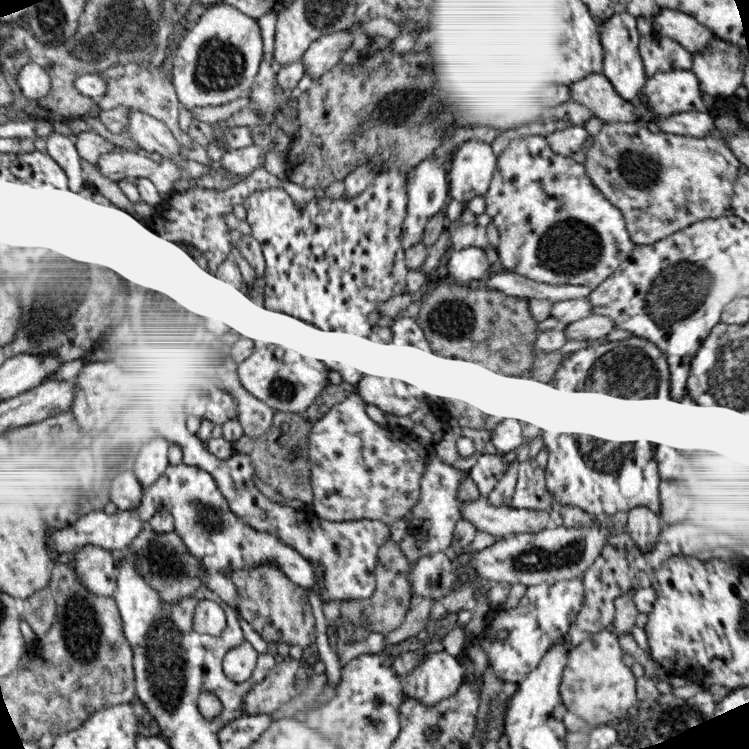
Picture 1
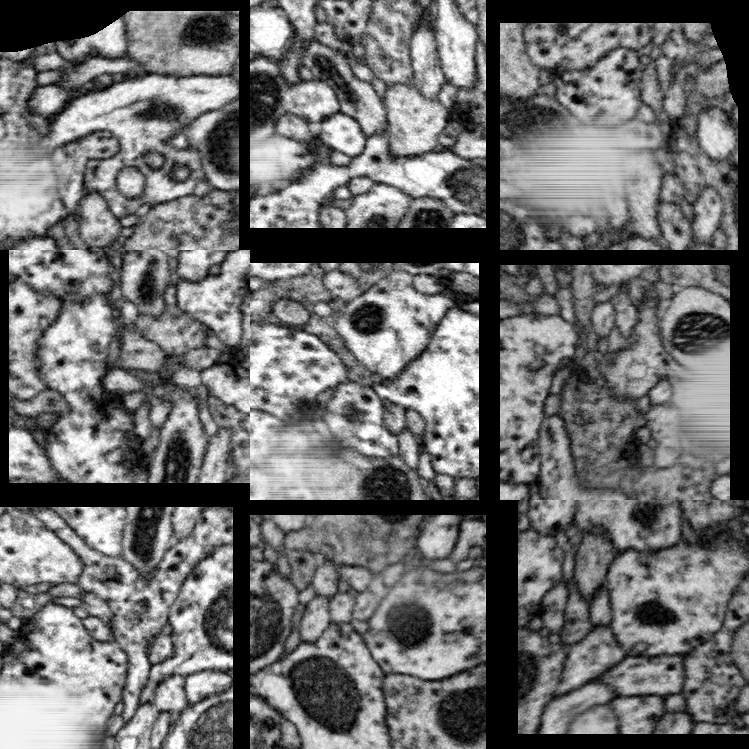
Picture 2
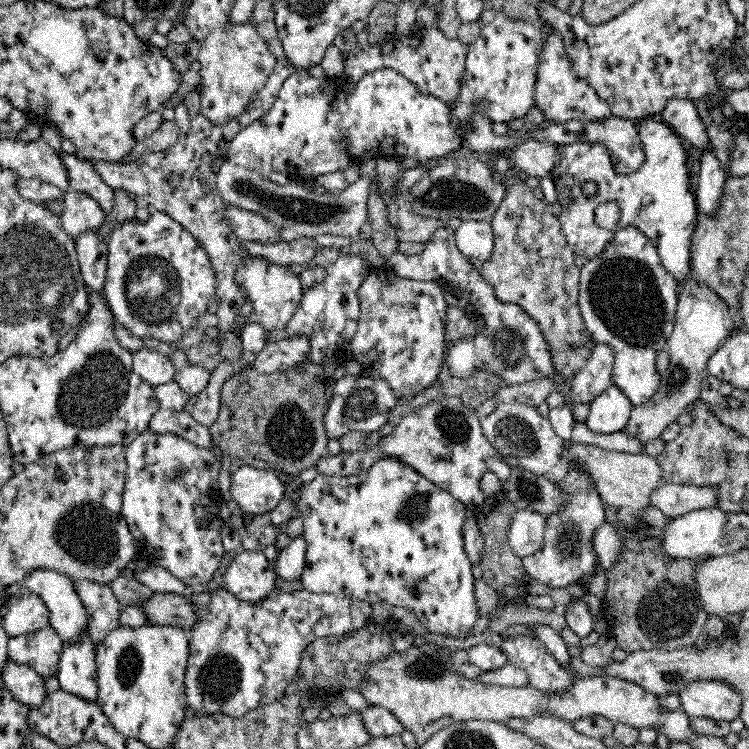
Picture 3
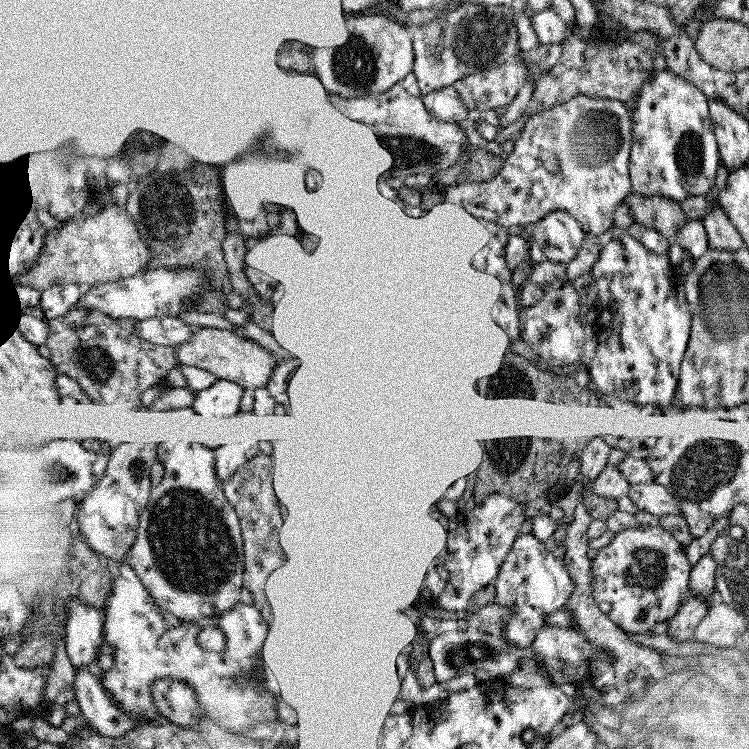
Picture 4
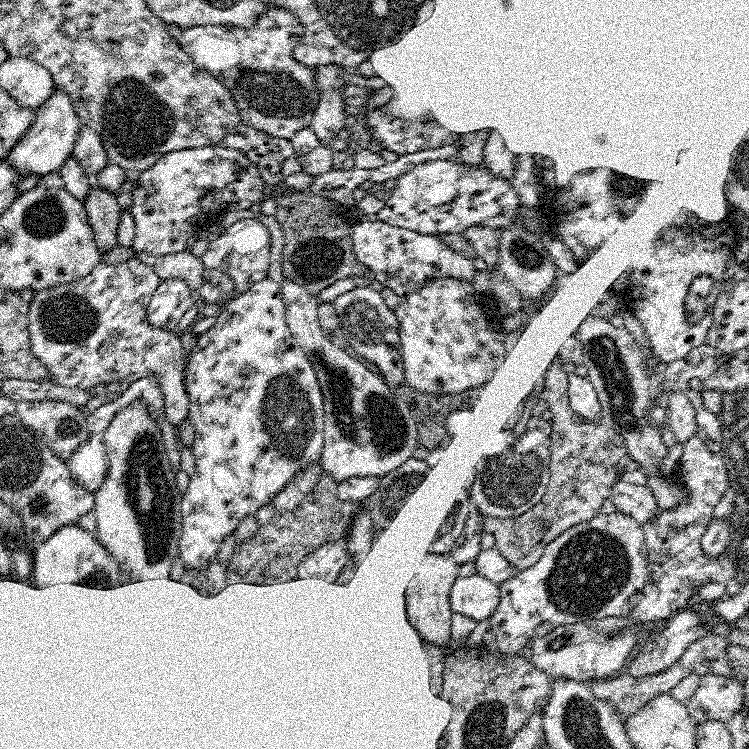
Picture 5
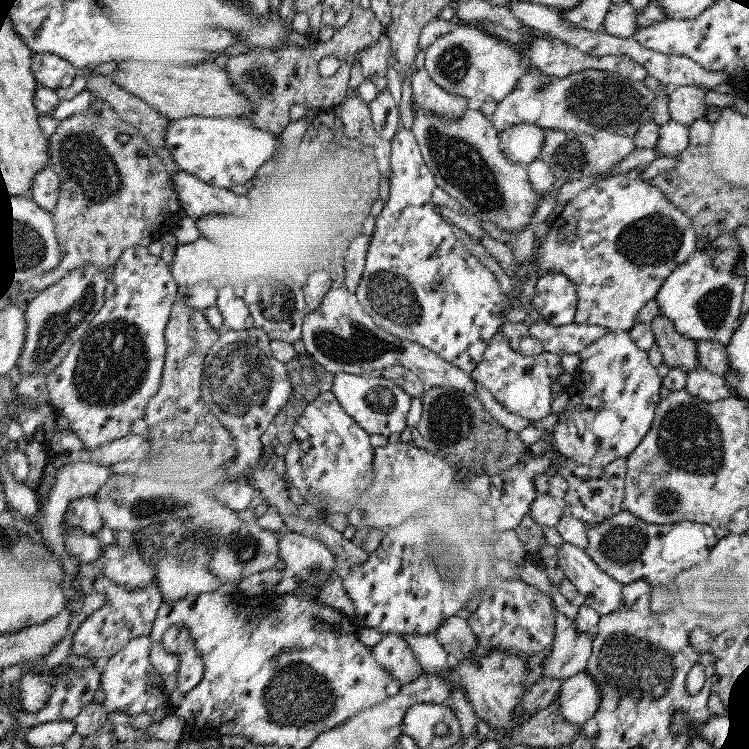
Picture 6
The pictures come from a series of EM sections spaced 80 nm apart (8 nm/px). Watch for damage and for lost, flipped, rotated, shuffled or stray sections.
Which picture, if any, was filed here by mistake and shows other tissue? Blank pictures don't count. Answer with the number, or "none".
none

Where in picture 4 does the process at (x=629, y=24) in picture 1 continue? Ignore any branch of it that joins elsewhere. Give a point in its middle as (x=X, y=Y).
(x=735, y=139)

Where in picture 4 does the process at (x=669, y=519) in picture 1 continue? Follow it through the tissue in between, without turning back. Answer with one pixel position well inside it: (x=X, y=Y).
(x=724, y=624)

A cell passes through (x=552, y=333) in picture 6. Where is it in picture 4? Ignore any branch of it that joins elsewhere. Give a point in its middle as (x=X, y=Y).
(x=592, y=248)

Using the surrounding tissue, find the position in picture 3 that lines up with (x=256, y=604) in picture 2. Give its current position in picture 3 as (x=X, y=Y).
(x=174, y=306)

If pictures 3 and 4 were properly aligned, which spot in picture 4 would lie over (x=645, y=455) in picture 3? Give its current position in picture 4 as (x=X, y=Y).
(x=182, y=368)

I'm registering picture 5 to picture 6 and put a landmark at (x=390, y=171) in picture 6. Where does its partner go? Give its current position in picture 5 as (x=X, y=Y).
(x=218, y=544)

